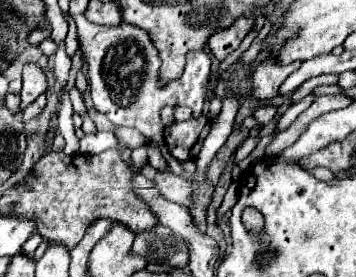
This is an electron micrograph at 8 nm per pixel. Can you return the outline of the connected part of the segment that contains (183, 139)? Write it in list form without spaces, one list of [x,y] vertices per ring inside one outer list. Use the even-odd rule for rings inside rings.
[[[202,115],[182,123],[172,123],[164,129],[164,143],[178,161],[190,161],[200,153],[202,141],[210,133],[212,119]]]

